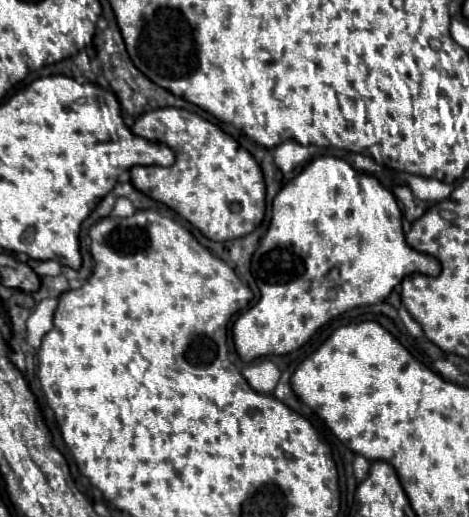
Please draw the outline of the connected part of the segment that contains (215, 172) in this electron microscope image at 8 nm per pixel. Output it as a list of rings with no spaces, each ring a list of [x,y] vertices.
[[[164,107],[140,117],[132,131],[144,139],[162,141],[176,153],[172,167],[132,167],[132,185],[138,191],[166,203],[212,241],[244,237],[262,223],[266,211],[262,169],[256,159],[218,125],[186,109]]]

